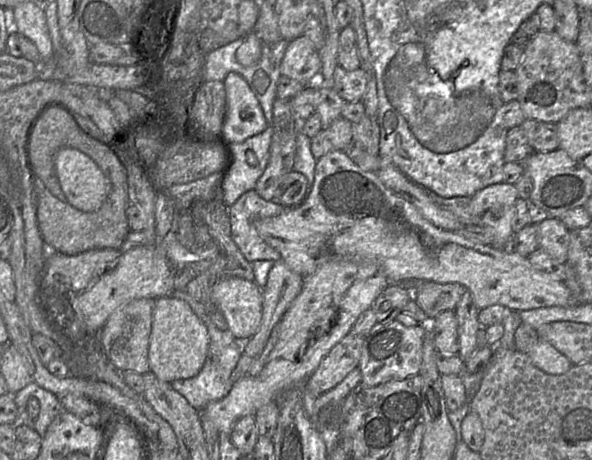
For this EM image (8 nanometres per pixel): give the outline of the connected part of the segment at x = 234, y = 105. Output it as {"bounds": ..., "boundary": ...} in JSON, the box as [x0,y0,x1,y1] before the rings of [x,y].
{"bounds":[222,72,267,143],"boundary":[[[230,72],[224,80],[226,113],[222,133],[231,143],[241,143],[267,127],[263,110],[246,80]]]}

